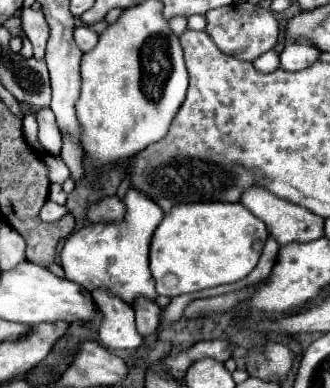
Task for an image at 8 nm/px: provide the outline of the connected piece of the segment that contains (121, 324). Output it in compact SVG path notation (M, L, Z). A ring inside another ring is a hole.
M96 288L92 292L96 306L104 314L100 326L100 342L110 350L120 348L138 348L142 344L142 336L134 326L134 310L130 304L120 300L120 296L112 296L108 290Z

